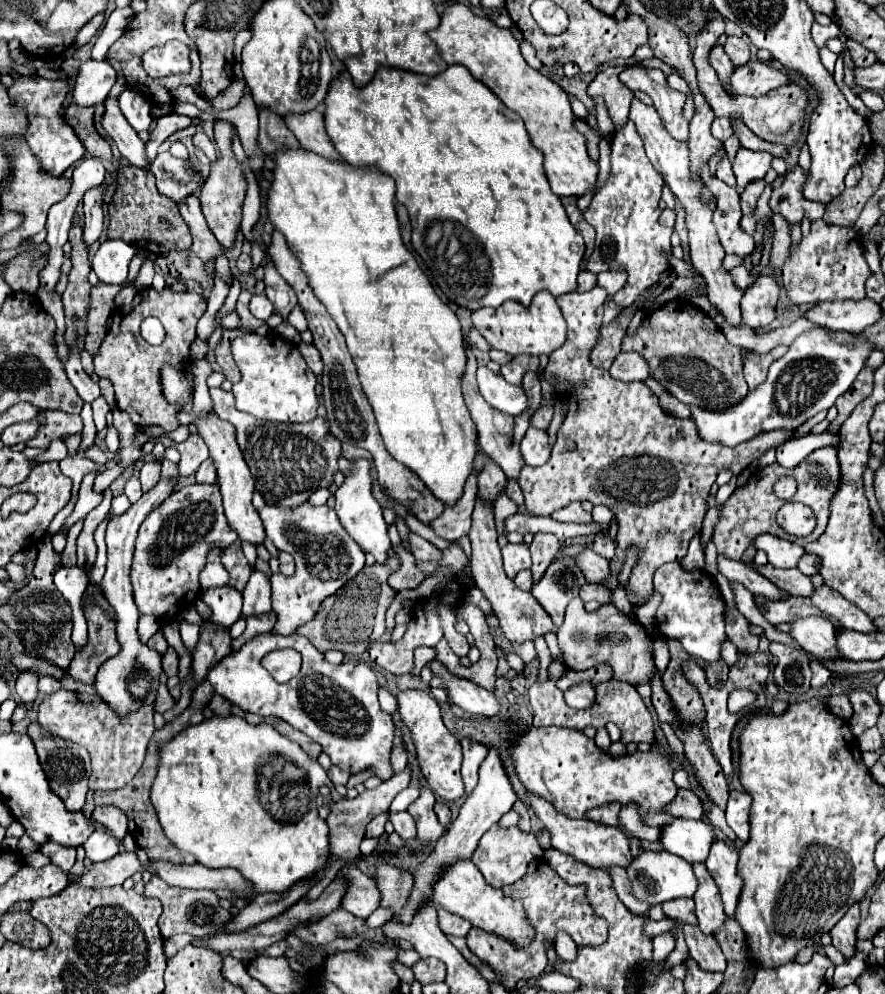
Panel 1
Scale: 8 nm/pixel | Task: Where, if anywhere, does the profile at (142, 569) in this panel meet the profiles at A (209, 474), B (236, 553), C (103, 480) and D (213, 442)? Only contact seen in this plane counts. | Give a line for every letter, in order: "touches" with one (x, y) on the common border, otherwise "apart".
A: touches (206, 482)
B: touches (231, 544)
C: apart
D: touches (224, 511)

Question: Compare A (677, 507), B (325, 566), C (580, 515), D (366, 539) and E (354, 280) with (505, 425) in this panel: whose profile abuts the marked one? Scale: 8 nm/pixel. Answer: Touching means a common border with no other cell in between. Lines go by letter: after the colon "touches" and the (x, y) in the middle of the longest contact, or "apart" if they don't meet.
A: touches (520, 471)
B: apart
C: apart
D: apart
E: touches (465, 400)

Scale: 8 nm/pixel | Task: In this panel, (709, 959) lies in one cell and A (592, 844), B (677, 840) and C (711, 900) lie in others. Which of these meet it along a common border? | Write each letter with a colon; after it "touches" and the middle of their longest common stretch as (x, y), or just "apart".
A: apart
B: apart
C: touches (703, 932)

